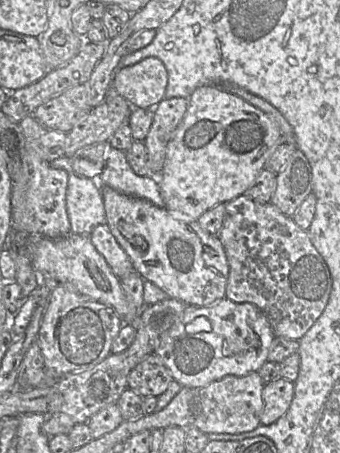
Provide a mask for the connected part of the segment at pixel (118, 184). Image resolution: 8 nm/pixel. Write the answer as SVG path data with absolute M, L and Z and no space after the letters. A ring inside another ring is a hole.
M114 148L109 150L105 167L97 179L99 185L108 186L128 196L148 200L160 208L165 207L157 178L135 174L125 152Z

